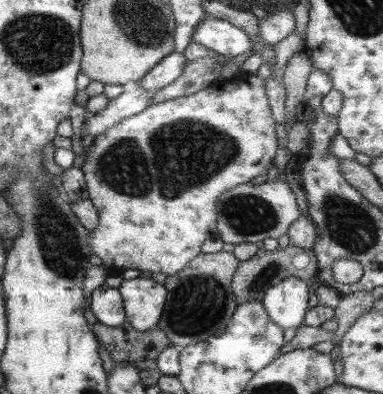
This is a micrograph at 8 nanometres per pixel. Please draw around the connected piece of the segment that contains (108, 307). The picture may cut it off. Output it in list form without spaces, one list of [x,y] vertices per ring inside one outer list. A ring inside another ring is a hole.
[[[105,282],[91,292],[89,303],[96,322],[105,326],[121,326],[126,321],[118,290]]]

